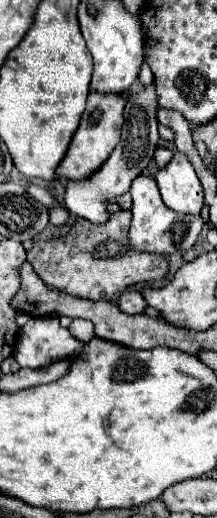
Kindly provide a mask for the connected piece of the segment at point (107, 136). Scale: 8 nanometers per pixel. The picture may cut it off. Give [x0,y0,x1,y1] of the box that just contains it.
[57,92,125,180]

